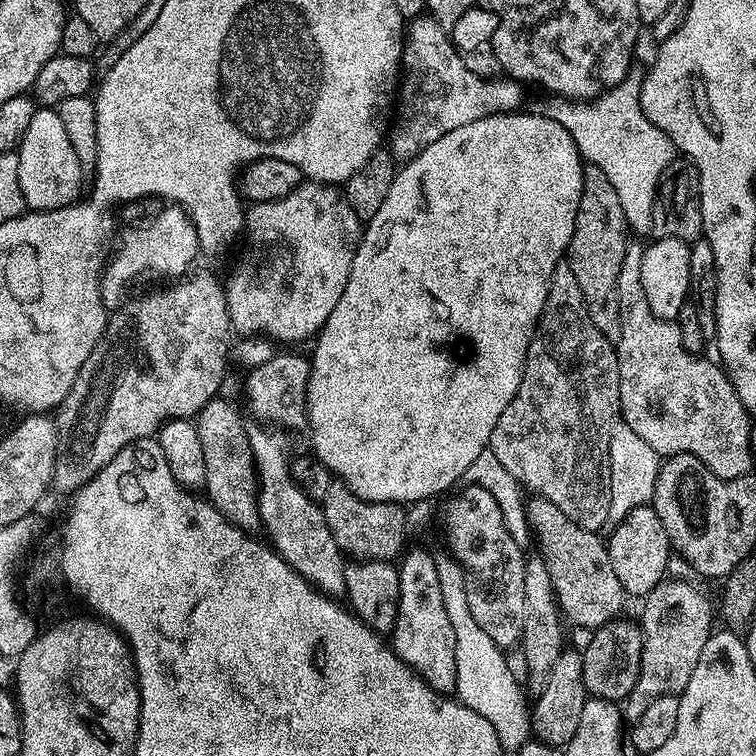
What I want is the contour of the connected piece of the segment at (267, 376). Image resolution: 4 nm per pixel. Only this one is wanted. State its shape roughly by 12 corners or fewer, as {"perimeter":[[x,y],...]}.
{"perimeter":[[281,351],[251,369],[244,400],[257,421],[308,431],[312,365]]}

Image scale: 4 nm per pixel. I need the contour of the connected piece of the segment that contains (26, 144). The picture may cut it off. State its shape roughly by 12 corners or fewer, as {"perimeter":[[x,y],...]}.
{"perimeter":[[37,107],[18,149],[25,205],[77,203],[86,173],[55,107]]}

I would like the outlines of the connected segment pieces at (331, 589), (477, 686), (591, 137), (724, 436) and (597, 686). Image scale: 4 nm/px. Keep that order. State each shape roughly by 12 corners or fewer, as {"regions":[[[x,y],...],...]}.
{"regions":[[[247,429],[263,531],[319,592],[340,598],[346,557],[290,474],[285,433]],[[437,561],[454,627],[455,695],[507,753],[531,737],[506,654],[470,612],[464,569]],[[643,67],[594,102],[546,112],[606,174],[629,229],[652,236],[674,159],[642,112]],[[644,248],[618,270],[623,423],[718,478],[753,471],[719,363],[650,314]],[[625,618],[591,633],[582,674],[597,700],[623,702],[644,629]]]}

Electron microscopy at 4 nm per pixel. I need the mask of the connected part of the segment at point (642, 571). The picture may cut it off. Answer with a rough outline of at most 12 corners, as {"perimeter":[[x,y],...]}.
{"perimeter":[[651,506],[631,508],[607,537],[629,597],[665,579],[674,549]]}

